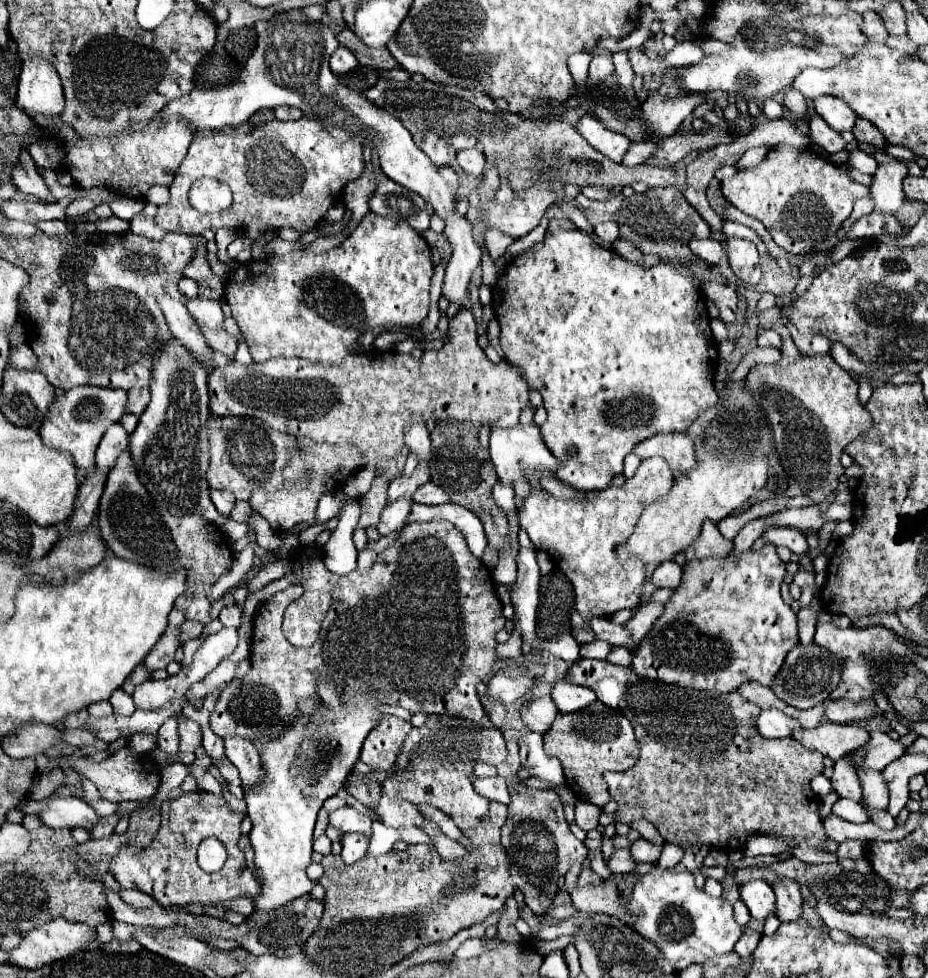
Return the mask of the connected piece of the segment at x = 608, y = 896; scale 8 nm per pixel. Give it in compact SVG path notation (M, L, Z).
M603 881L597 885L590 885L590 888L574 888L569 893L573 903L578 906L578 910L602 912L626 922L626 908L615 883Z

